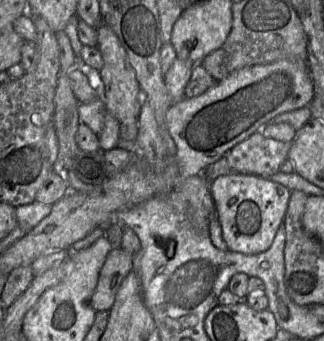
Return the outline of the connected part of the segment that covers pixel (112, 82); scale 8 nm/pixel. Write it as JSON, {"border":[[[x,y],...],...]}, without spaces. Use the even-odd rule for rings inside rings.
{"border":[[[105,23],[98,27],[98,48],[103,58],[99,75],[104,84],[104,105],[107,113],[120,123],[137,119],[141,107],[141,89],[124,47],[115,32]]]}

